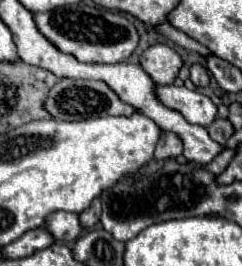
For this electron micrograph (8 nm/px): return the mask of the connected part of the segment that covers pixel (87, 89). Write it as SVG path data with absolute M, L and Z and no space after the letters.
M62 79L58 81L46 95L44 105L42 105L52 119L60 121L82 121L88 117L108 117L108 115L132 115L132 107L122 103L118 95L102 81L86 81L86 79Z

